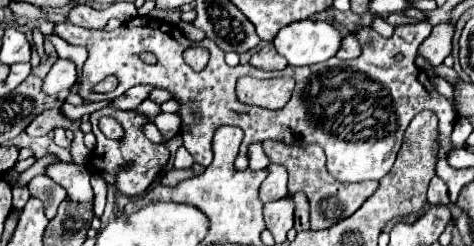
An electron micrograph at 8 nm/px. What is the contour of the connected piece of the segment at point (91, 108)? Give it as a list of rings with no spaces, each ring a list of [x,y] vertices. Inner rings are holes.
[[[108,100],[80,106],[74,106],[70,103],[64,102],[61,106],[61,110],[69,119],[80,120],[83,115],[90,114],[96,110],[100,110],[100,108],[104,108],[104,106],[107,106],[108,104]]]

